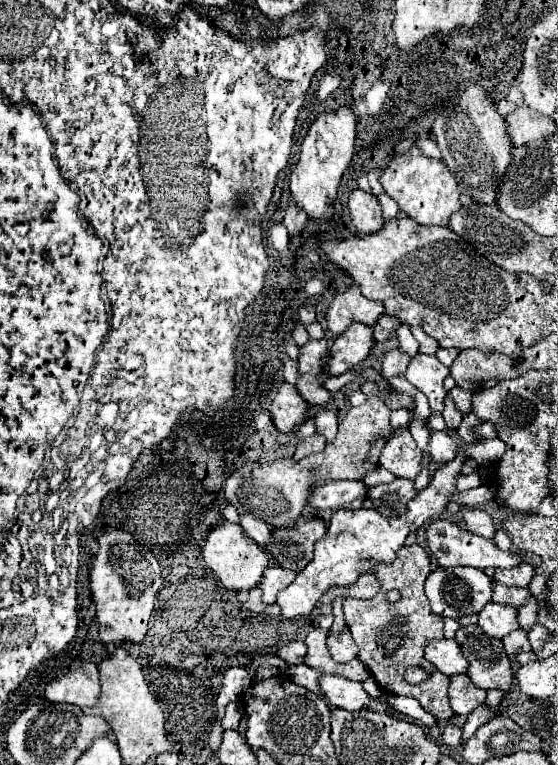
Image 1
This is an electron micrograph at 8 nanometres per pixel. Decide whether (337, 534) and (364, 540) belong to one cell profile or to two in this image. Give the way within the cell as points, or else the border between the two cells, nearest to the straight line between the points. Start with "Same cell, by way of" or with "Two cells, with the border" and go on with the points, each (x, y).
Same cell, by way of (351, 523)

